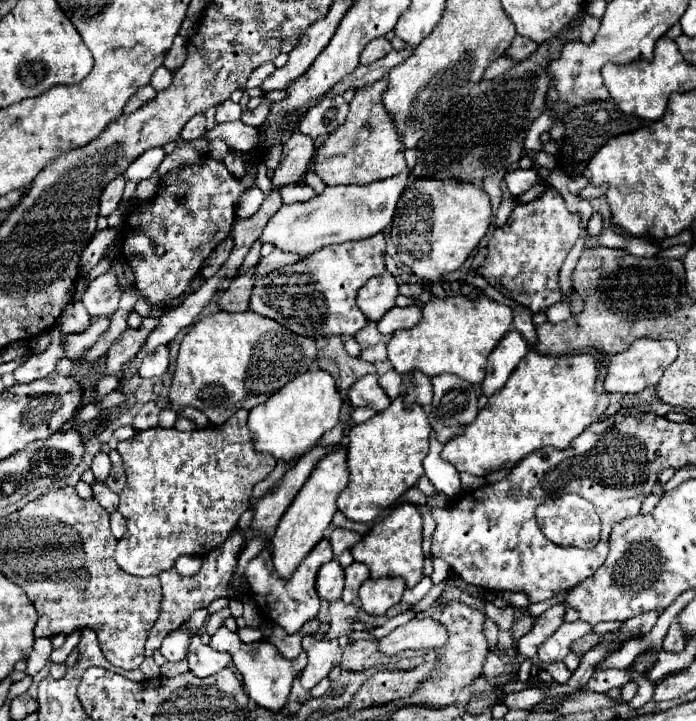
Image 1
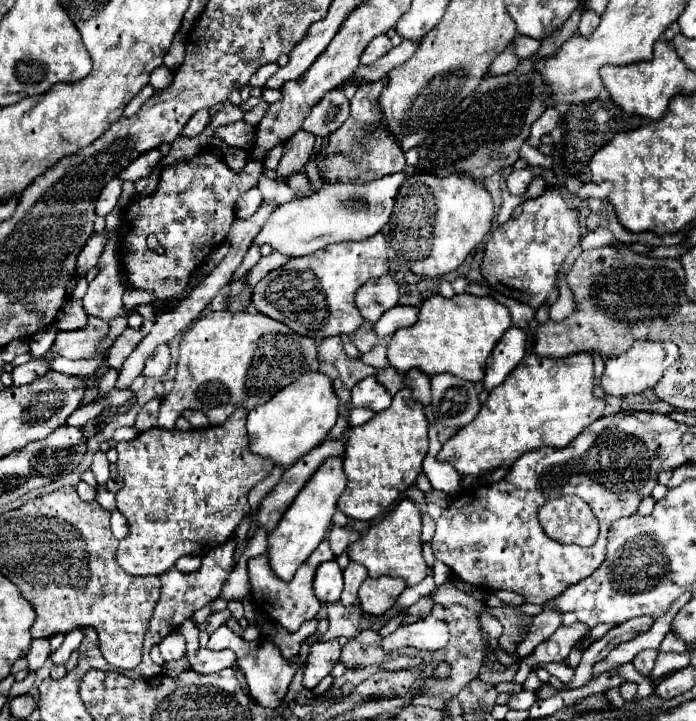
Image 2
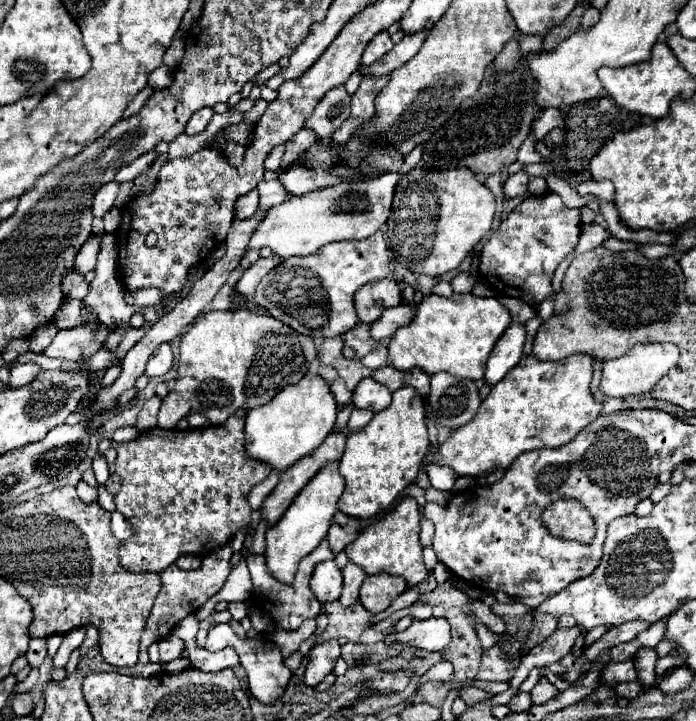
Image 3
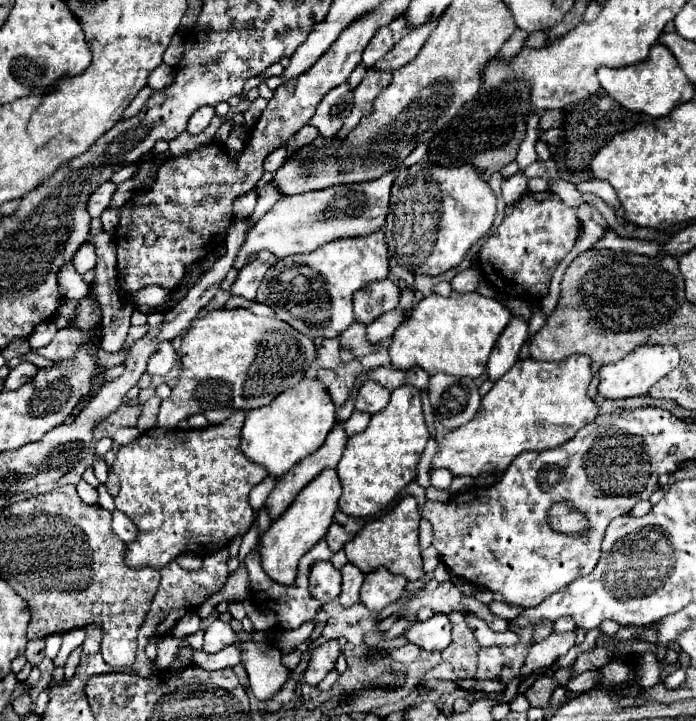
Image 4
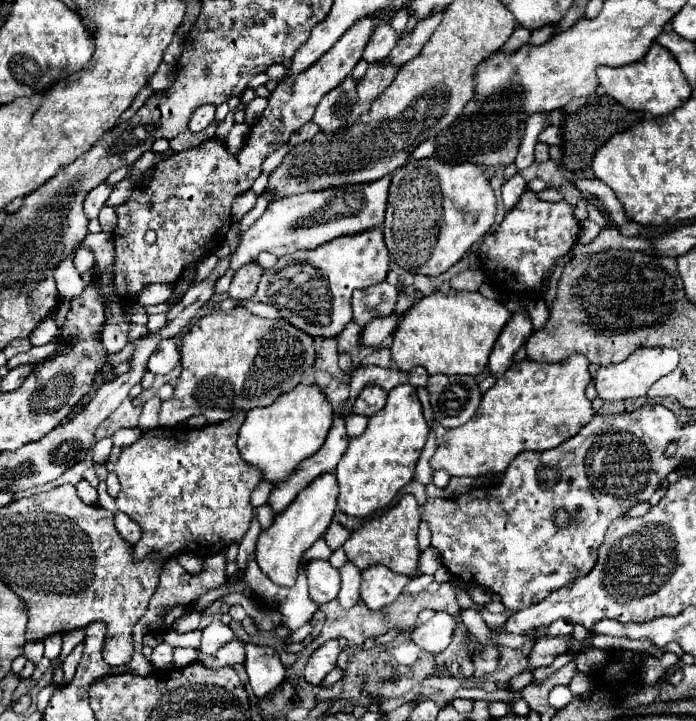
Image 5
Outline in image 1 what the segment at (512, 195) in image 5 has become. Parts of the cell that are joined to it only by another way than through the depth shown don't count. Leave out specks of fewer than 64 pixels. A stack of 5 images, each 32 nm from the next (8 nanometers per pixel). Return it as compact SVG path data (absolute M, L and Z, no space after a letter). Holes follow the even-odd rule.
M518 168L518 170L512 170L512 172L506 174L508 190L510 190L510 194L514 194L514 196L524 194L530 186L536 184L536 180L538 180L538 174L536 174L536 170L532 170L532 168L528 168L528 170L520 170L520 168Z

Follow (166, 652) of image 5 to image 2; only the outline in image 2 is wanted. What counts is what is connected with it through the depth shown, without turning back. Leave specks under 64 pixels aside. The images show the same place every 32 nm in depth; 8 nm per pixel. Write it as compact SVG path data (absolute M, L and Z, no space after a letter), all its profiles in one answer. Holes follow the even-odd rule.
M172 632L172 634L168 634L168 636L158 644L158 648L160 648L160 652L162 652L164 662L170 662L170 660L178 660L178 658L184 656L184 652L186 652L186 642L184 642L184 638L182 638L180 634Z

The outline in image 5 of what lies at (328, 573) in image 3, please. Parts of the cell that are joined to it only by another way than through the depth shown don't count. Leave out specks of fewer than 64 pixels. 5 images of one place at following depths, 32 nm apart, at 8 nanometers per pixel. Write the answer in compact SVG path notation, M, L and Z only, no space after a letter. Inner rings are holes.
M310 560L304 566L304 574L310 586L310 598L318 606L334 600L340 590L340 574L328 560Z

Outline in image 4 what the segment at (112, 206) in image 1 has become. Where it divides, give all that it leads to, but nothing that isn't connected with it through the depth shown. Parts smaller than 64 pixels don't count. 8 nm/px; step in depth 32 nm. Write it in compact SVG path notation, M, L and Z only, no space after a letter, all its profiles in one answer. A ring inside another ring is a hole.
M106 182L106 184L98 186L96 192L92 192L92 196L88 198L88 214L90 214L92 218L98 218L98 216L102 214L102 210L108 208L114 190L116 190L116 184Z

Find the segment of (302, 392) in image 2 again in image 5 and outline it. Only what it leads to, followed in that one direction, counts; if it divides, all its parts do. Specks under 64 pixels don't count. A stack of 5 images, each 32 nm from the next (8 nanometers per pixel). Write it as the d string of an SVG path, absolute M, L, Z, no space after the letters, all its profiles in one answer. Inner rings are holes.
M298 384L292 392L280 396L266 408L254 408L246 414L246 420L238 432L238 450L248 466L254 466L262 472L262 480L278 486L284 482L290 472L308 456L312 456L326 440L326 434L332 426L334 410L326 402L324 392L316 384L304 386Z

